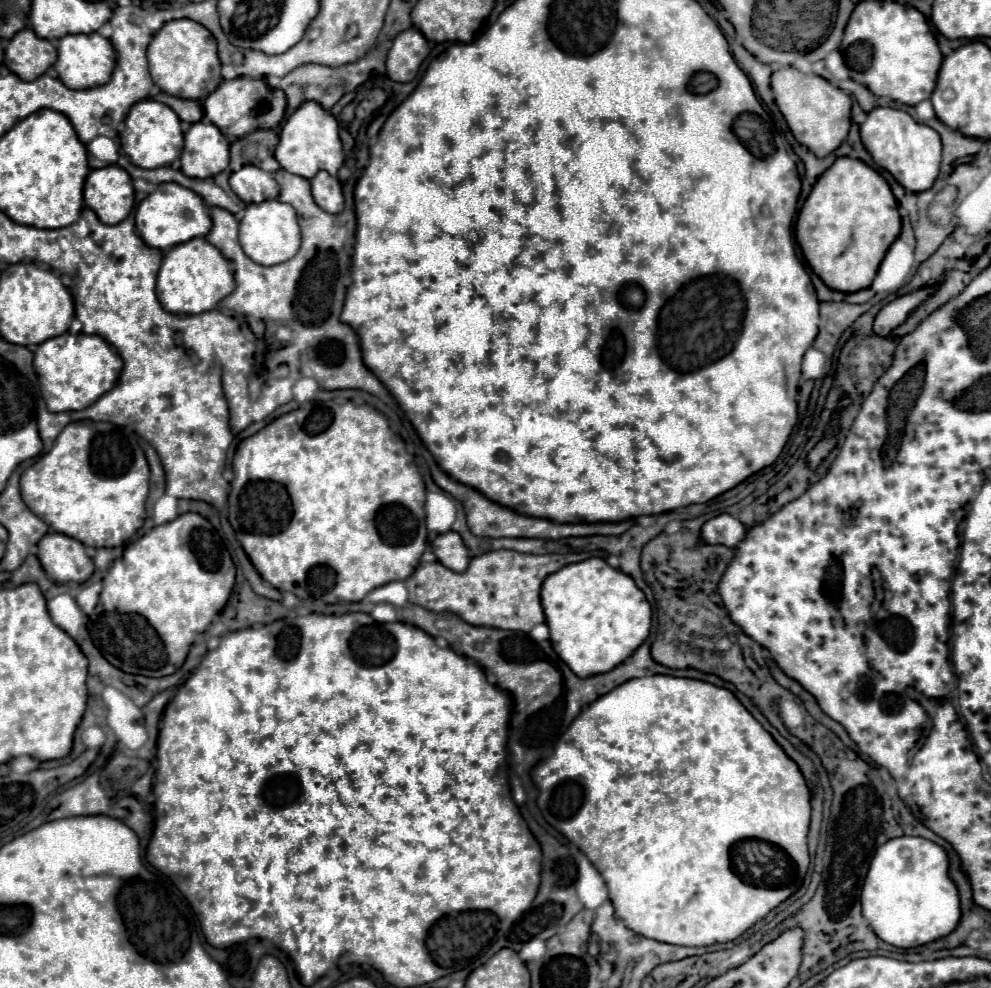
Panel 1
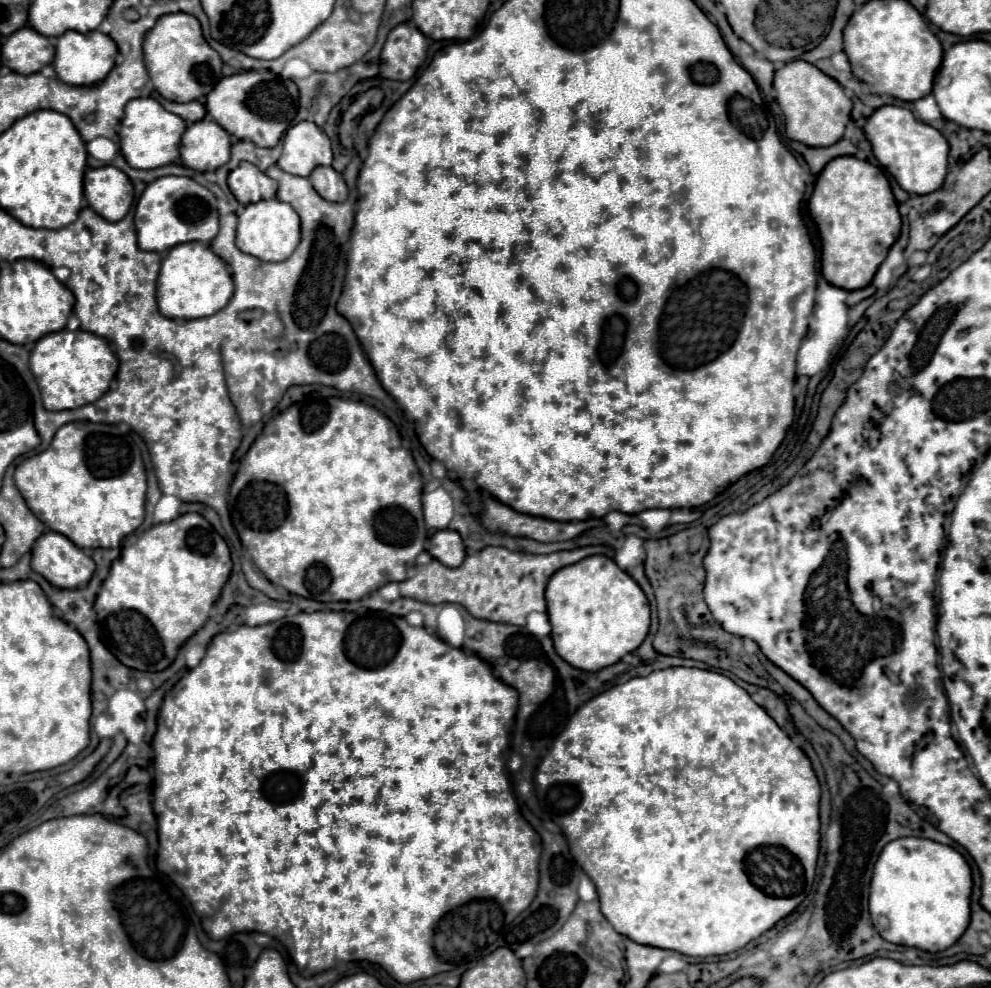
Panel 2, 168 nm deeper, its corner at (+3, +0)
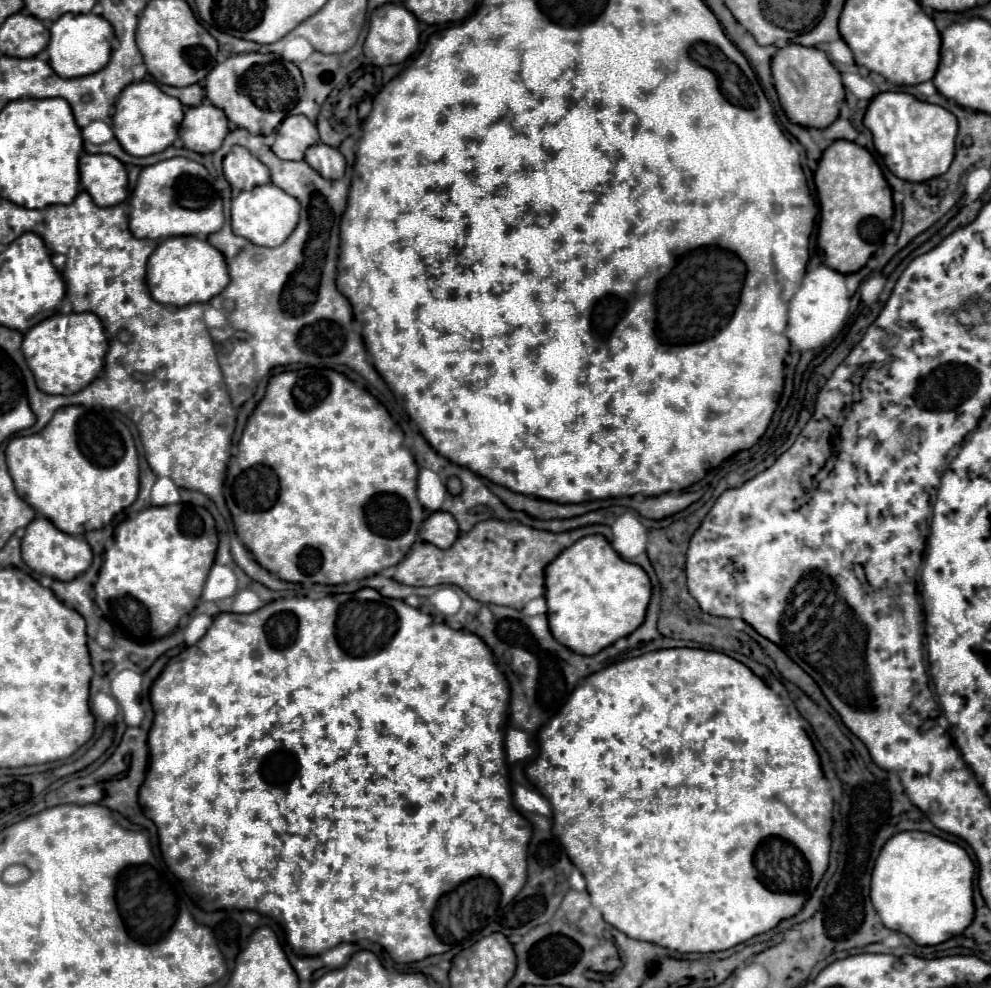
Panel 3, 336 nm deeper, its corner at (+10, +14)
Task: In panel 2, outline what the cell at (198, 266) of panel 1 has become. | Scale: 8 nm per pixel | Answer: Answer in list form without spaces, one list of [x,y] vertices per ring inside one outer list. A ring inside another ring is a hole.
[[[185,242],[169,250],[157,278],[157,304],[167,318],[203,318],[225,308],[233,294],[233,280],[227,264],[207,244]]]

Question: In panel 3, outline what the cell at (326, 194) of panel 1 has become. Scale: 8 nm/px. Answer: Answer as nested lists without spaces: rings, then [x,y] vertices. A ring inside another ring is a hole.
[[[314,144],[306,150],[306,158],[304,158],[318,174],[322,174],[324,178],[342,178],[344,176],[344,168],[346,168],[346,158],[342,156],[342,152],[338,148],[332,148],[328,144]]]

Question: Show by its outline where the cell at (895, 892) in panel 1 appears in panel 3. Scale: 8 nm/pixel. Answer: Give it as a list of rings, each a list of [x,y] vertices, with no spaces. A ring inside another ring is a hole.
[[[900,832],[894,834],[886,846],[880,850],[872,872],[870,900],[878,910],[884,926],[910,936],[920,946],[936,946],[962,934],[974,920],[974,900],[972,900],[972,876],[974,864],[964,848],[954,842],[942,840],[928,832]]]

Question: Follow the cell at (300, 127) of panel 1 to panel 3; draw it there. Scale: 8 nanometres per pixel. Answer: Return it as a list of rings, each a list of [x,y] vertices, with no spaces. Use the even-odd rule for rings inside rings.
[[[288,116],[276,130],[272,152],[282,160],[302,160],[306,148],[318,144],[318,130],[306,116]]]

